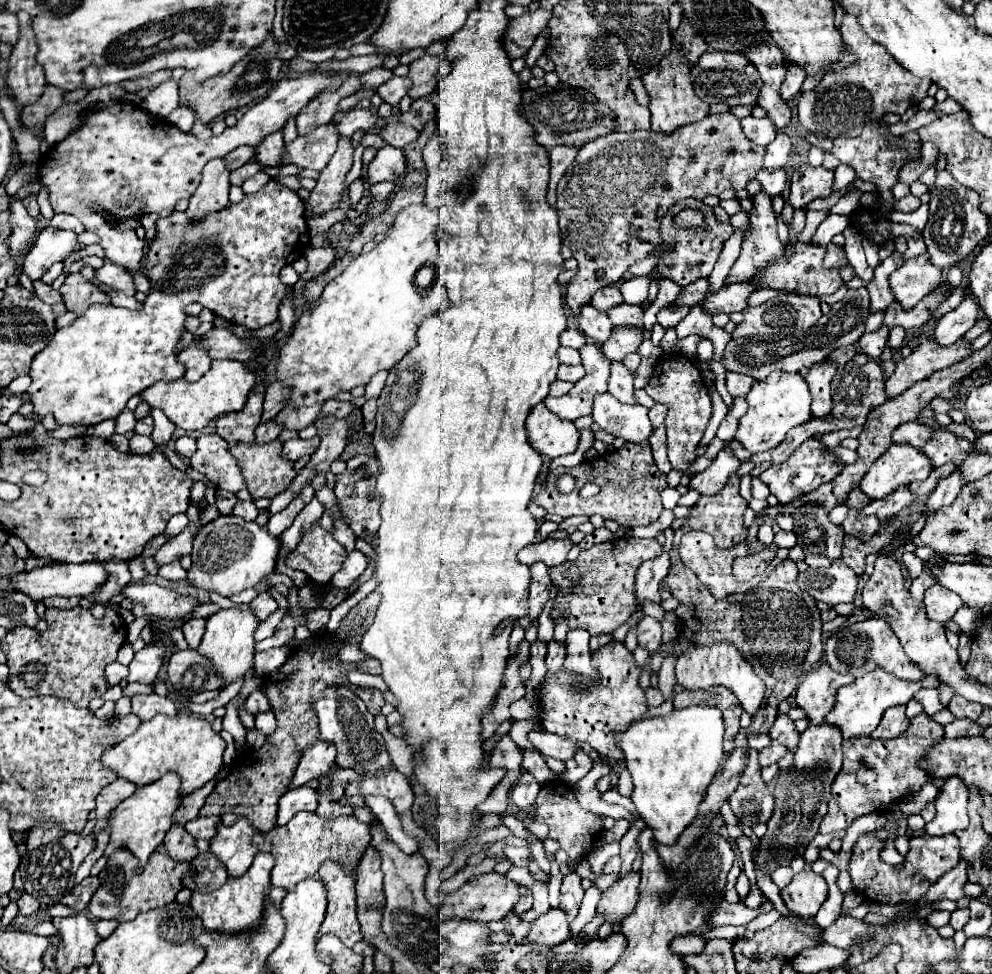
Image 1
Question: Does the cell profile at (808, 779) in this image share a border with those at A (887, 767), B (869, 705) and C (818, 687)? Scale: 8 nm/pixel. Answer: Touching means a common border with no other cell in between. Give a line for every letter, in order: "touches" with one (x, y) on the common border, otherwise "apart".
A: touches (832, 784)
B: touches (835, 726)
C: touches (815, 722)

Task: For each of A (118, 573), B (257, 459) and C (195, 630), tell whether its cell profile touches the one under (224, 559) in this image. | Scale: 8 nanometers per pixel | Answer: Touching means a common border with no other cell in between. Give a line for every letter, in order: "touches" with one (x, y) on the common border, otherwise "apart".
A: apart
B: apart
C: apart

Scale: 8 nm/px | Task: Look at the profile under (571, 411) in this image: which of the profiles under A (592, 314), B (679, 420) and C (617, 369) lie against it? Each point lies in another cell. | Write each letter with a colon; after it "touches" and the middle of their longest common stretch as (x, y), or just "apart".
A: touches (595, 343)
B: apart
C: touches (608, 376)

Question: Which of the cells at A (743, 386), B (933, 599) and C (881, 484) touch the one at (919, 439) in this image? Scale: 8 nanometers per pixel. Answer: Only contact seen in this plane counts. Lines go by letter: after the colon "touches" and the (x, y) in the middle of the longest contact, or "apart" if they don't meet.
A: apart
B: apart
C: touches (907, 443)

